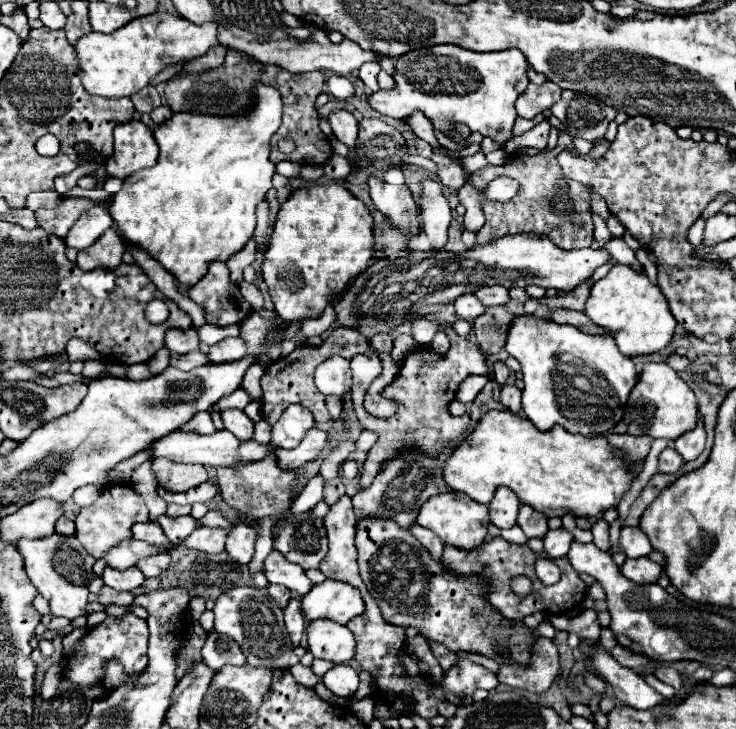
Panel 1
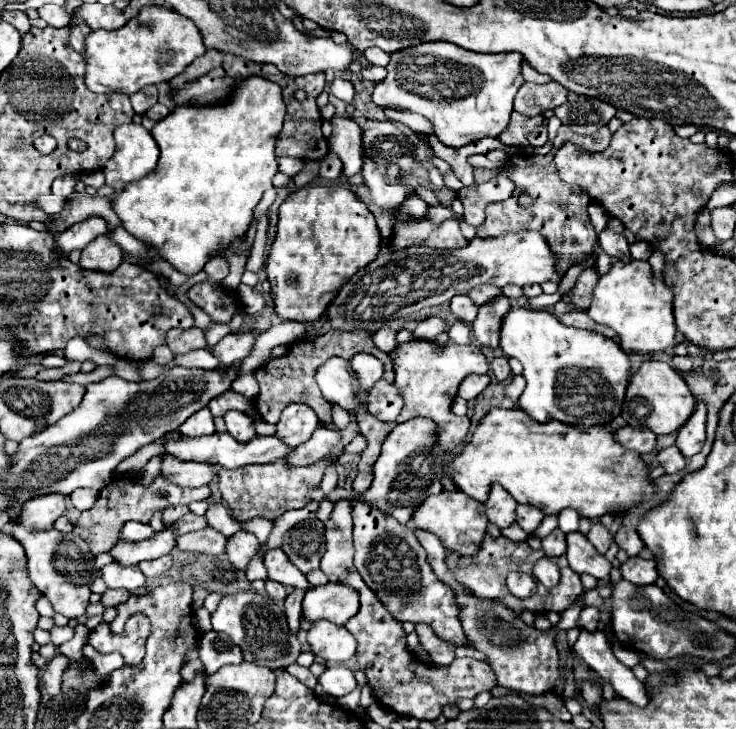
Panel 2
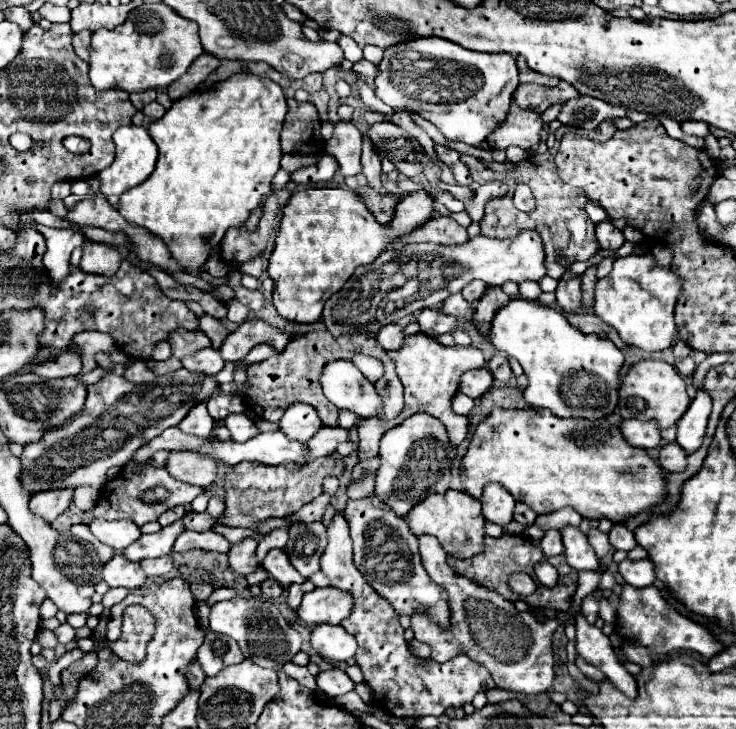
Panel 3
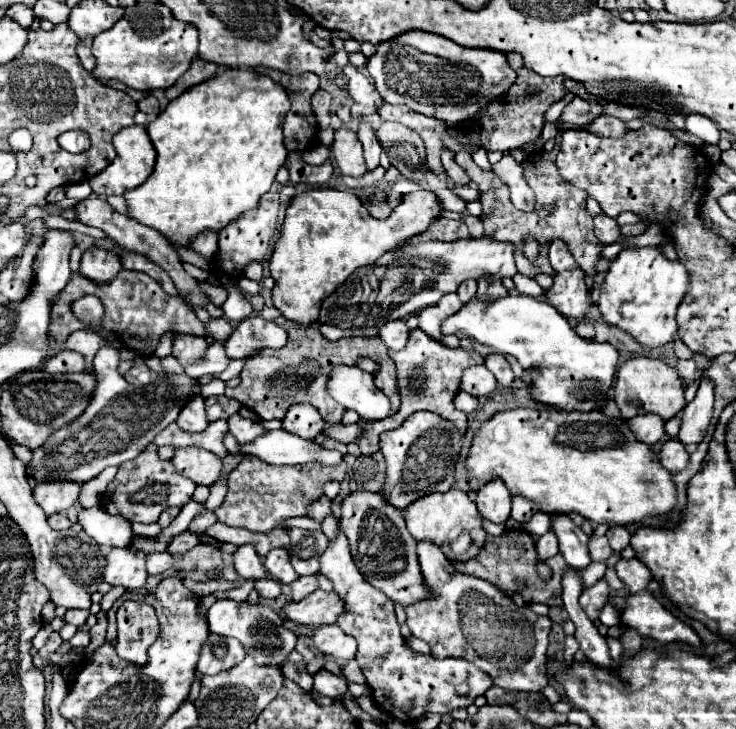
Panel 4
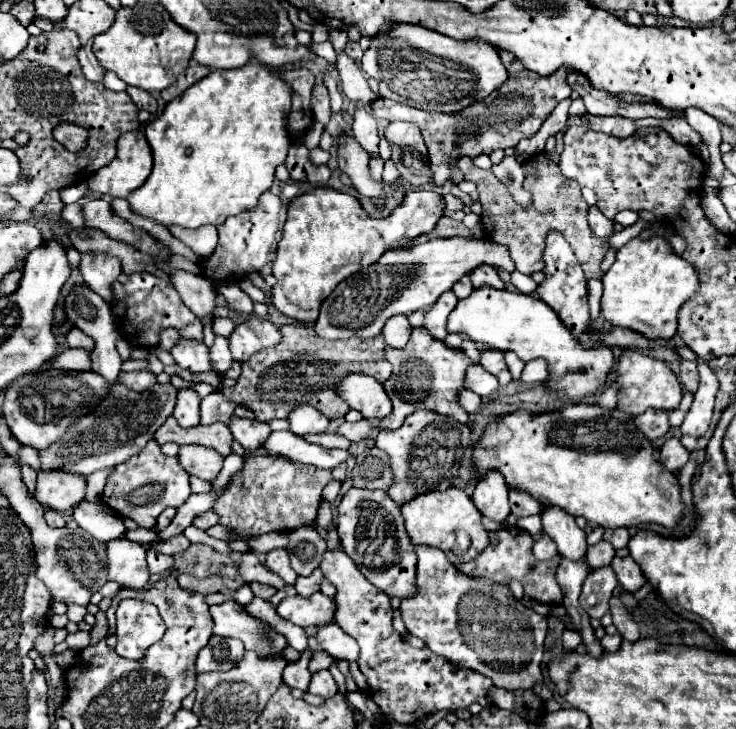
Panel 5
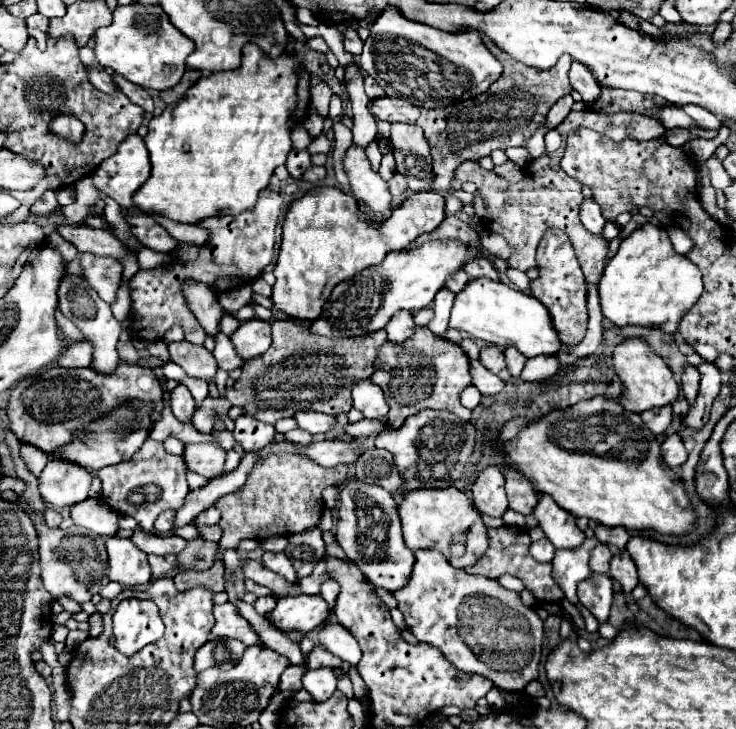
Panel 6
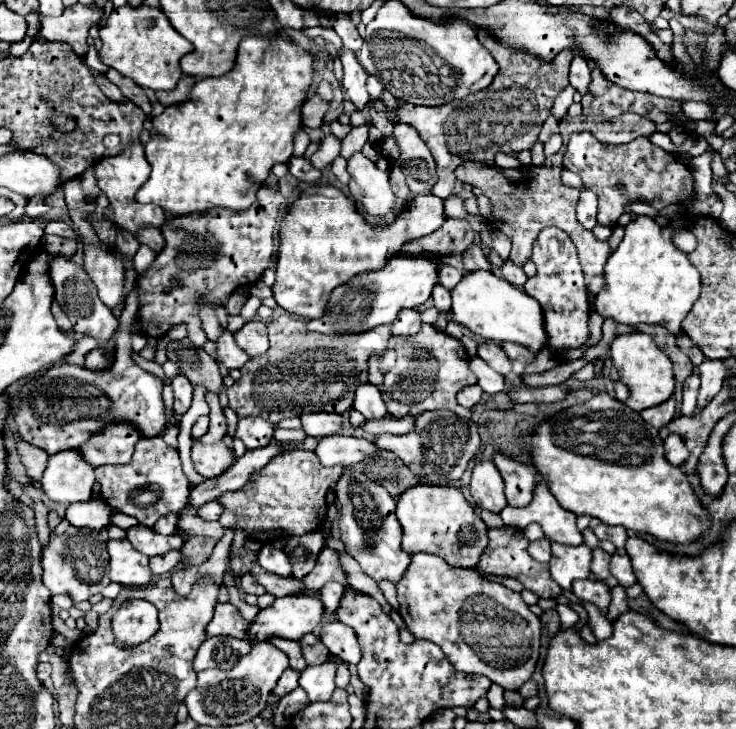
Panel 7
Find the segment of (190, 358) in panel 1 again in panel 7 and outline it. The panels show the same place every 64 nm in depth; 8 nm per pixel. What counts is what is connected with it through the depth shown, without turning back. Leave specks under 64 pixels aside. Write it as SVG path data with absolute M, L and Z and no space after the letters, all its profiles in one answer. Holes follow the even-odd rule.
M222 332L220 338L216 340L216 358L228 368L242 368L250 358L244 354L238 344L234 342L234 336L230 332Z

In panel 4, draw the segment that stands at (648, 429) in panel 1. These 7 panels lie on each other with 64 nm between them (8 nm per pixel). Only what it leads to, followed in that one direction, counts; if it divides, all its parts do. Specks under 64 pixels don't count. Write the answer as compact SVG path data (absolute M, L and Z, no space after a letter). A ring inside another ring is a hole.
M644 356L632 358L626 364L622 364L618 370L618 378L616 378L616 386L614 386L614 402L618 404L620 414L626 420L652 412L668 422L686 406L684 384L682 384L678 372L674 368L670 368L668 364L664 364L662 360L644 358Z

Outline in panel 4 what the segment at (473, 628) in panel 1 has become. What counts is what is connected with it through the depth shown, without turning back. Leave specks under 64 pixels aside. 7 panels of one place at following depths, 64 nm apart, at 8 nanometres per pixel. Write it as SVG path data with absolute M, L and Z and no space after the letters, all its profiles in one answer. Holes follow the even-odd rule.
M356 492L350 494L342 502L340 528L346 532L350 540L352 558L362 572L362 576L380 592L384 592L394 604L406 608L408 604L416 604L432 596L420 576L418 556L416 556L416 540L406 530L404 514L396 510L380 492Z

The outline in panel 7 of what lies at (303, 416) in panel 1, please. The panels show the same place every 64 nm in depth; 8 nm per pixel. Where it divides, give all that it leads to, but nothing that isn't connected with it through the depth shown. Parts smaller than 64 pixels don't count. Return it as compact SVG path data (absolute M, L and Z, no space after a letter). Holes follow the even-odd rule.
M306 414L300 416L302 420L302 428L308 436L316 436L316 438L324 438L324 436L332 436L342 428L342 416L340 414Z

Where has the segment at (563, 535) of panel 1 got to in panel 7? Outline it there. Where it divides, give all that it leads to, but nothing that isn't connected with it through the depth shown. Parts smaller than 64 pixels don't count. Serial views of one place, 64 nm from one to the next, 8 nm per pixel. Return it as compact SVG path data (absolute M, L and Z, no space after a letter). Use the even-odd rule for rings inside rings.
M542 538L542 540L530 542L528 552L530 552L530 554L532 554L532 558L534 558L534 560L538 560L538 562L550 562L550 558L552 558L550 540L548 540L548 538Z

